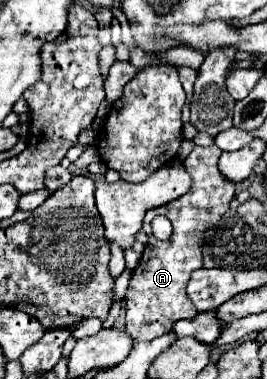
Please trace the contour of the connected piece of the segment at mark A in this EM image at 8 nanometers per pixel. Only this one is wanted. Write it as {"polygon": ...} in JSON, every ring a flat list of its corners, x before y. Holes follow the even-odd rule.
{"polygon":[[195,146,195,150,183,160,185,170,193,176,193,188,189,194,161,206,153,208,143,218,143,230,149,236,149,244,143,250,143,256,139,260,139,266,133,270,133,278,127,290,125,306,127,306,127,334,135,342,149,342,155,336,167,334,169,328,183,318,195,318,199,312,193,306,193,302,187,296,187,282,191,278,191,272,201,268,201,236,207,230,207,226,213,226,221,220,221,216,229,210,229,202,235,196,235,184,229,184,223,180,223,176,217,172,217,160,221,156,221,150,217,146,201,148],[155,216,167,216,173,224,173,234,169,240,157,240,151,234,151,220]]}

